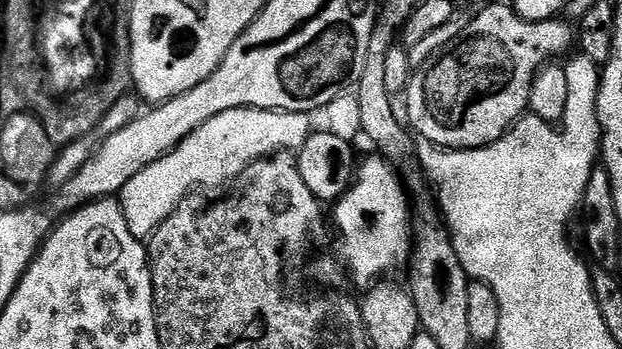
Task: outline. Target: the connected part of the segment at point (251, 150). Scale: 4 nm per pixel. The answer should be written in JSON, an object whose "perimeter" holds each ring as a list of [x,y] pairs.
{"perimeter":[[[239,108],[223,112],[203,124],[187,140],[183,140],[167,156],[155,160],[139,176],[127,180],[119,201],[131,232],[139,239],[148,239],[167,216],[182,205],[181,202],[196,186],[221,186],[240,179],[252,162],[268,158],[278,152],[297,152],[314,133],[309,114],[287,114],[275,110]]]}

